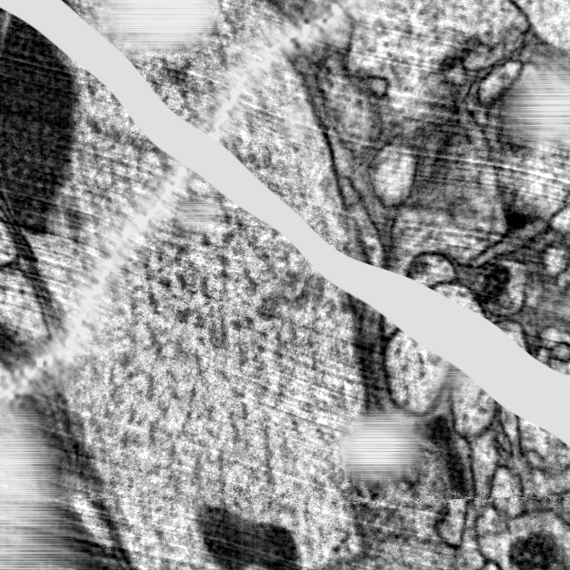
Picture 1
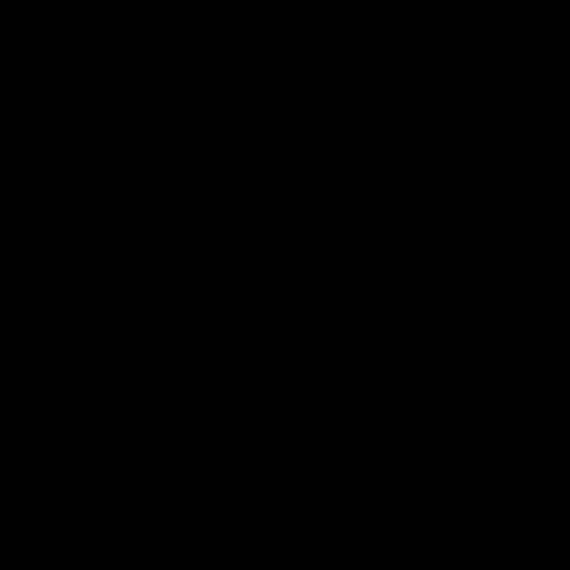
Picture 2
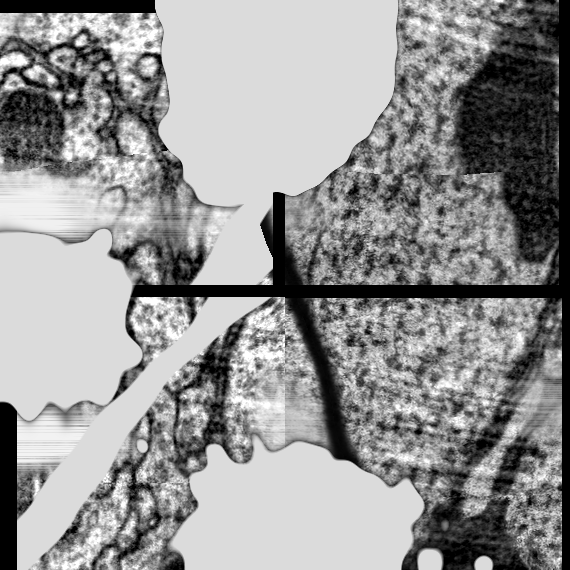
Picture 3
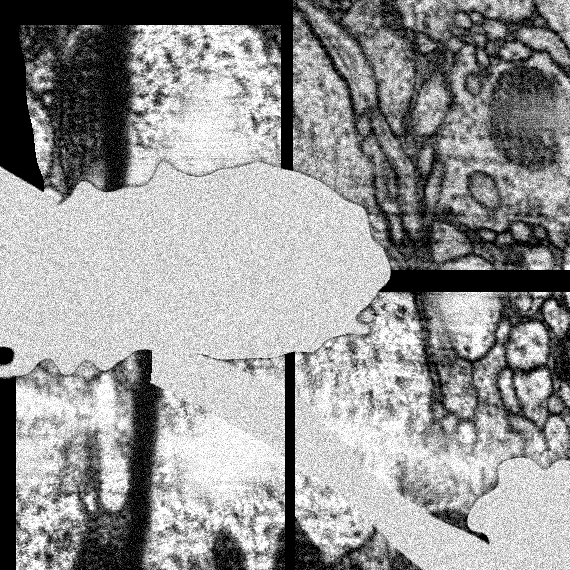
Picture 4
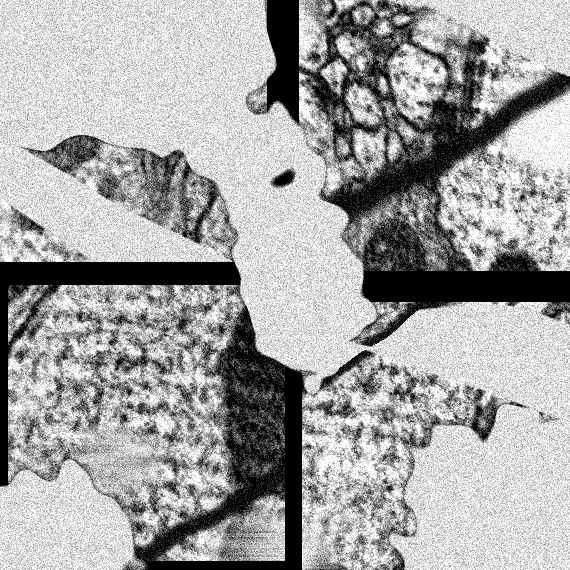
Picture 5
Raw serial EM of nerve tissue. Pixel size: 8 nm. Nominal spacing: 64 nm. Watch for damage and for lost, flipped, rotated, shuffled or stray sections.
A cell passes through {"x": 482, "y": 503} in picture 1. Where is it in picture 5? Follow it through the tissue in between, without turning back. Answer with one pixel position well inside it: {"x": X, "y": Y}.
{"x": 368, "y": 145}

